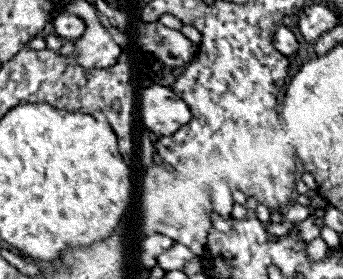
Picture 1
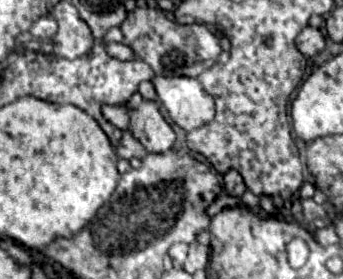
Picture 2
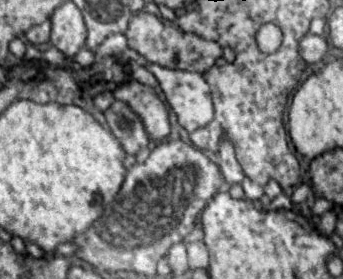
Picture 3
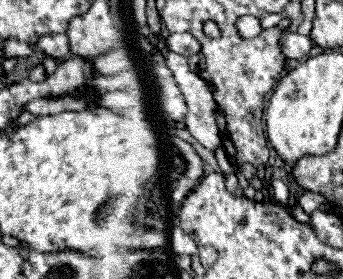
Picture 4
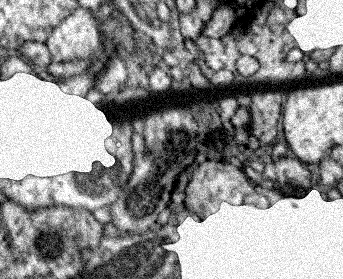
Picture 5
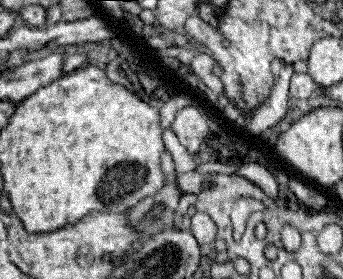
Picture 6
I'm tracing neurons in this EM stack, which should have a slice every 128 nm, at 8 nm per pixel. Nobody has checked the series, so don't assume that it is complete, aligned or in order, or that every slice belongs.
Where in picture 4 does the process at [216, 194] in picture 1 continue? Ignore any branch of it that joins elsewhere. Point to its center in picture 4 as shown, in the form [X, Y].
[202, 124]

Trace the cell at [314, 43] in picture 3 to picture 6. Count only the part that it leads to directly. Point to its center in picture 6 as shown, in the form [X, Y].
[302, 87]

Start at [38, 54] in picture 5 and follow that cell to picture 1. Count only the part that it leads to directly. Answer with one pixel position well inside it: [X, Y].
[70, 27]

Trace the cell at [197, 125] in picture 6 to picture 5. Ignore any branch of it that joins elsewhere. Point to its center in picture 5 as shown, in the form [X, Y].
[170, 130]

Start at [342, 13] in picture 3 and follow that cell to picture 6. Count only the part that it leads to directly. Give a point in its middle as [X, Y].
[331, 62]

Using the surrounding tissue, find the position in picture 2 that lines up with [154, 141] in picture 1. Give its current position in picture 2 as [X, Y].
[179, 137]

